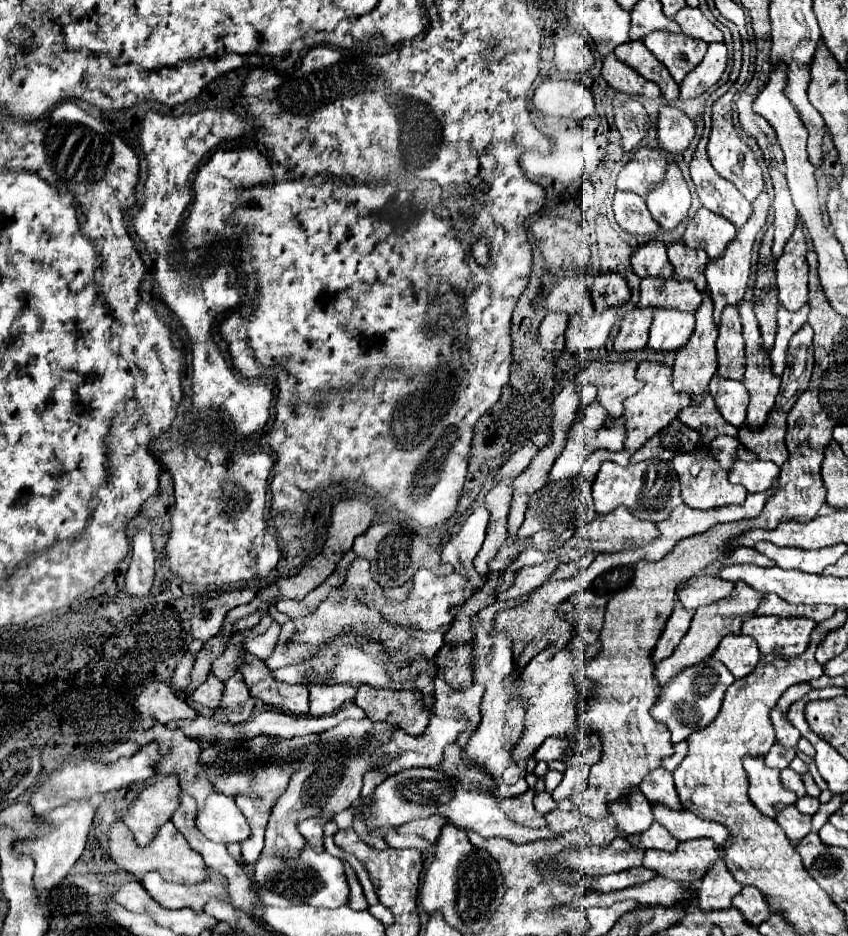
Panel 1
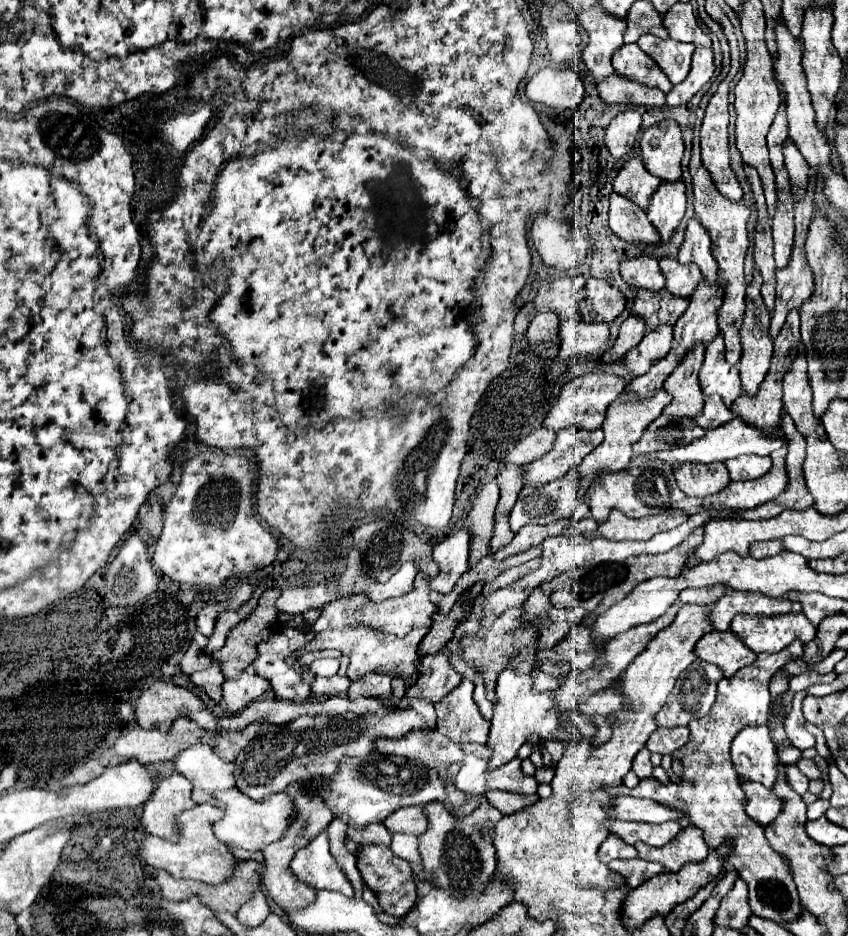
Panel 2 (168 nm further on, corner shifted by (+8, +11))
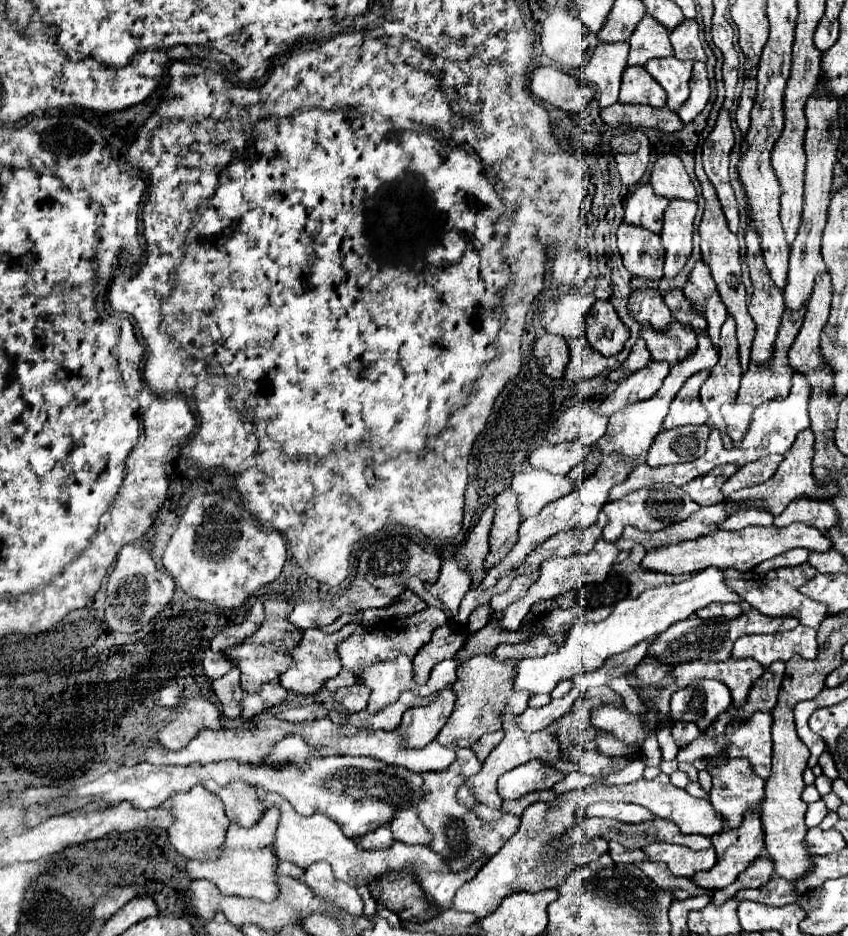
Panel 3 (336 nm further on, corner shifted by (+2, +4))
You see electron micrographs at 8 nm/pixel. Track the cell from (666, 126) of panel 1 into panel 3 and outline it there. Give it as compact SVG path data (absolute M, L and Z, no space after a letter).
M668 153L668 157L658 157L652 165L650 185L656 195L666 199L686 199L696 197L696 189L684 169L684 163L678 155Z

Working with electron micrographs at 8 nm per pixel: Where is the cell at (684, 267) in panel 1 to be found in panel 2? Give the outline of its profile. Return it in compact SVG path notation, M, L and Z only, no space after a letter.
M660 258L660 268L666 278L666 288L678 296L690 296L696 284L702 280L700 268L696 264L680 264L676 258Z

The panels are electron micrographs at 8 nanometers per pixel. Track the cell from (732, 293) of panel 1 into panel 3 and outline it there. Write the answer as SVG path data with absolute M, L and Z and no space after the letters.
M698 335L698 351L694 351L694 355L690 355L690 359L686 359L686 363L678 363L678 367L670 367L670 373L664 379L664 385L658 391L658 395L654 395L654 399L648 399L646 403L634 403L634 407L626 407L626 411L618 411L618 415L610 417L606 435L602 439L598 439L594 445L594 449L600 453L600 457L586 459L586 463L582 465L582 473L586 473L584 477L592 477L596 473L596 469L600 467L602 459L608 455L622 455L626 459L644 459L654 437L662 431L662 421L668 415L668 407L674 401L680 387L686 383L688 377L692 377L694 373L698 373L702 369L712 369L716 363L718 363L718 351L710 343L710 337Z

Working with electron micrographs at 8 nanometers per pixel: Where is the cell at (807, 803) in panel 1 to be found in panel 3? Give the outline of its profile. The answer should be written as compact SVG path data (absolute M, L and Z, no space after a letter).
M822 799L816 801L816 803L812 803L812 805L808 805L808 811L806 811L806 825L808 825L808 827L820 825L822 819L826 817L826 813L828 813L828 809L826 809L826 805L824 805Z

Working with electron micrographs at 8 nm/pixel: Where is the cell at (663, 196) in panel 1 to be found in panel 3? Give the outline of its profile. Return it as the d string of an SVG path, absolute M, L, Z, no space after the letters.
M670 201L664 215L664 229L660 233L666 249L664 277L674 279L684 267L692 253L692 231L694 231L696 203Z

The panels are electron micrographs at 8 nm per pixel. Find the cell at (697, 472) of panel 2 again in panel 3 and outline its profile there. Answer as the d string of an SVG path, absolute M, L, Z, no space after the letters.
M722 465L716 467L714 471L702 475L702 479L694 479L690 483L686 483L686 487L682 487L698 505L714 505L714 503L722 503L724 495L722 495L722 485L724 481L734 475L738 471L738 467L734 465Z

